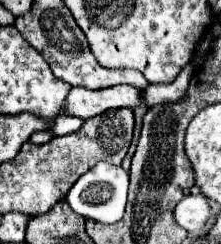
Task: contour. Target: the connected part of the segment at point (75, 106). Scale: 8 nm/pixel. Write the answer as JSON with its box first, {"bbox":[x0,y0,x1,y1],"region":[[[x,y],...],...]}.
{"bbox":[65,85,141,119],"region":[[[115,85],[105,89],[83,89],[73,87],[65,99],[65,113],[77,115],[81,119],[91,119],[99,113],[105,113],[109,109],[121,109],[121,107],[135,107],[137,101],[141,101],[141,91],[133,91],[133,87]]]}

